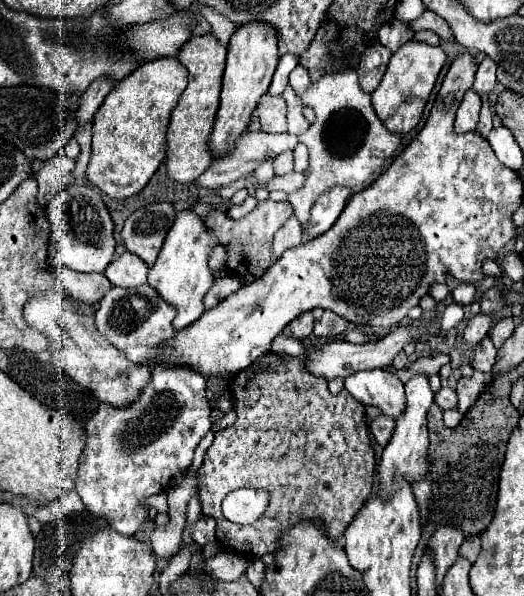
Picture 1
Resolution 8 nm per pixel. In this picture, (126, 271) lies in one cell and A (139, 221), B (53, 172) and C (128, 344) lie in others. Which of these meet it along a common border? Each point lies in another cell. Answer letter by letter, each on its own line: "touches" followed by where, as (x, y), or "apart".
A: touches (138, 257)
B: apart
C: touches (129, 287)

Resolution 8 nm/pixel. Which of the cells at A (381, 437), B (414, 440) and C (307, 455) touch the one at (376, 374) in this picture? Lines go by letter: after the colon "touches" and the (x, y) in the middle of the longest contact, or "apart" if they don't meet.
A: touches (388, 415)
B: touches (405, 401)
C: touches (354, 398)

